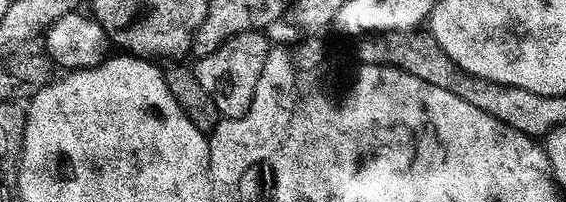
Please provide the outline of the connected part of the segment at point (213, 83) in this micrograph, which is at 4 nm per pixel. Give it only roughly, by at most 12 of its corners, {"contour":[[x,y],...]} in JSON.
{"contour":[[232,36],[192,69],[222,118],[242,118],[270,39]]}

